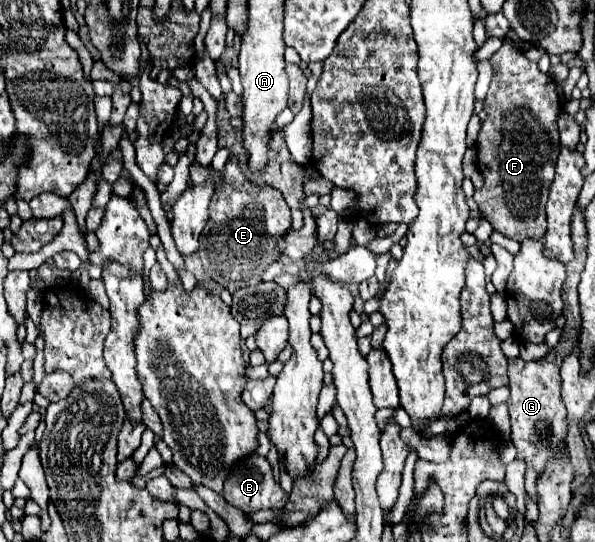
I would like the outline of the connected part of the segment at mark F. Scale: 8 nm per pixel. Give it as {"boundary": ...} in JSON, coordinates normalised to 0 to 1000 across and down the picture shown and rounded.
{"boundary":[[[847,74],[840,92],[824,107],[827,114],[827,151],[813,185],[817,221],[810,225],[800,280],[803,280],[803,314],[813,325],[813,343],[797,354],[797,369],[807,391],[820,402],[820,410],[850,439],[881,443],[881,439],[914,439],[918,432],[918,365],[921,343],[928,339],[928,321],[934,306],[934,284],[941,284],[941,251],[938,251],[938,210],[945,199],[945,185],[934,170],[934,151],[904,129],[897,114],[891,114],[874,89],[867,89],[857,74]]]}

